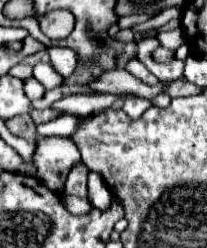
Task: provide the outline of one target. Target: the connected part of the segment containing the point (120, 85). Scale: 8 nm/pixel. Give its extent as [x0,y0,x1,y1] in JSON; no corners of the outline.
[88,71,160,97]

